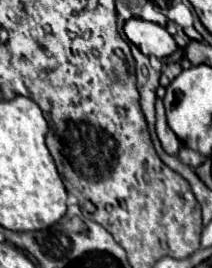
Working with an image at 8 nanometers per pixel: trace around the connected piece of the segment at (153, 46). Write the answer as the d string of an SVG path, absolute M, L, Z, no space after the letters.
M140 17L128 19L124 23L124 33L144 55L154 55L158 59L172 55L178 47L174 37L164 27Z

